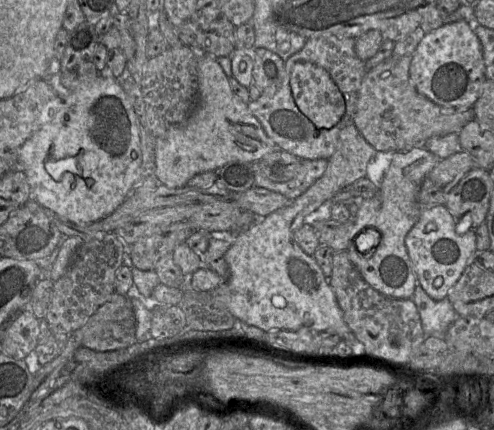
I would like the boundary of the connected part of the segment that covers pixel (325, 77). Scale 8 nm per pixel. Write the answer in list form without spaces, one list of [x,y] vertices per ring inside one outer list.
[[[306,61],[296,62],[291,70],[289,85],[297,107],[316,127],[331,129],[343,118],[344,97],[324,68]]]

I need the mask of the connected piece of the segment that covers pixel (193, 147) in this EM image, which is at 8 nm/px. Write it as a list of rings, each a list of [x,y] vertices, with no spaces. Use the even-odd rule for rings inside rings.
[[[198,54],[198,96],[196,104],[187,120],[156,139],[155,175],[158,181],[169,188],[184,188],[197,174],[215,171],[233,161],[257,162],[264,156],[280,150],[267,136],[261,123],[250,113],[248,106],[234,94],[229,78],[224,73],[217,58],[208,54]]]

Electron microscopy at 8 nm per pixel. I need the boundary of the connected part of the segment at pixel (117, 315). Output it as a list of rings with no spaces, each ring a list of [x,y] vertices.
[[[113,295],[81,327],[82,347],[107,352],[135,344],[136,318],[127,295]]]

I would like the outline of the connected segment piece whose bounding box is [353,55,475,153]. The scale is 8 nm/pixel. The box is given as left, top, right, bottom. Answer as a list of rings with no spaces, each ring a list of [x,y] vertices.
[[[410,55],[391,56],[368,70],[362,80],[353,124],[377,152],[408,152],[413,148],[424,147],[425,142],[432,137],[459,134],[466,124],[475,119],[473,107],[464,110],[444,108],[418,93],[410,79],[411,59]]]

